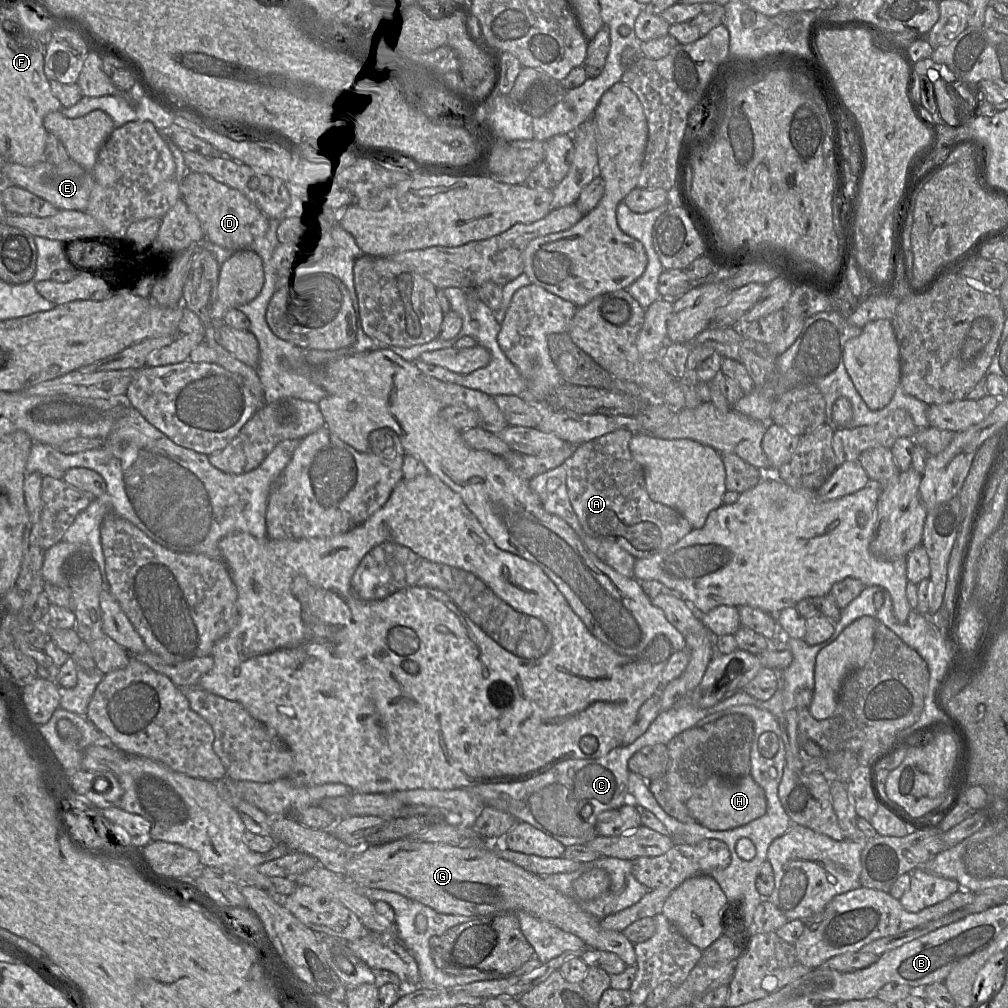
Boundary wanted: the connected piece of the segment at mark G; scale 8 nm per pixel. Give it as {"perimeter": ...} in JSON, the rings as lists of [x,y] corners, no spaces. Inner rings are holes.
{"perimeter":[[[406,838],[380,845],[366,844],[358,847],[358,852],[346,865],[345,877],[359,889],[372,888],[396,892],[441,914],[487,916],[498,911],[525,911],[578,936],[588,948],[612,952],[627,966],[636,965],[634,944],[622,932],[604,929],[600,919],[582,910],[576,901],[548,885],[542,876],[501,858],[489,848],[416,842]]]}

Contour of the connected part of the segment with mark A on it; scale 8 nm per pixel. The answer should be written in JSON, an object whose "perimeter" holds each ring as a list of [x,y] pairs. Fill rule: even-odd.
{"perimeter":[[[615,430],[611,433],[608,433],[602,437],[581,443],[577,446],[575,452],[568,459],[565,460],[564,465],[567,470],[567,493],[569,497],[569,501],[573,510],[575,511],[580,525],[583,531],[595,540],[599,540],[602,542],[613,542],[618,544],[636,559],[647,558],[659,554],[669,548],[670,546],[677,543],[680,539],[682,539],[685,535],[691,532],[693,527],[691,524],[676,510],[651,500],[646,490],[644,471],[642,466],[632,457],[629,450],[629,442],[632,438],[632,435],[628,430]]]}

